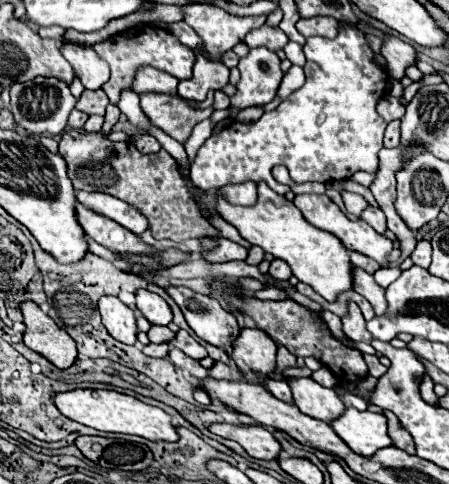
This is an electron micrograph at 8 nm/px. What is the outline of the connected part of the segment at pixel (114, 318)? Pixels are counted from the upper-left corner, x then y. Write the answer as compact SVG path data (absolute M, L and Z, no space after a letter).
M102 296L98 302L98 310L112 338L124 344L136 342L136 334L138 334L136 318L134 318L134 312L124 302L120 302L116 296Z

